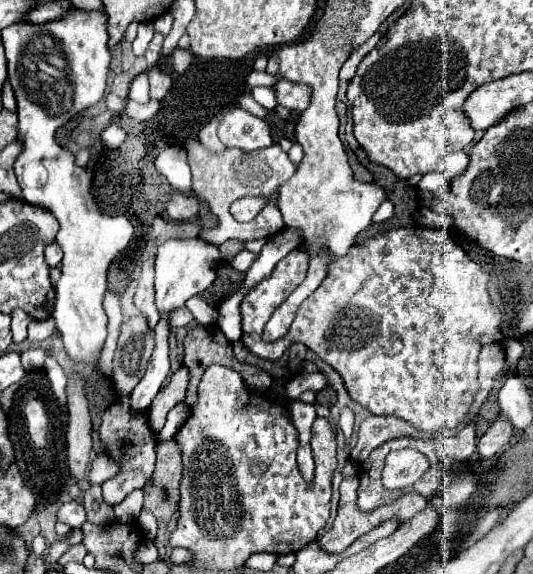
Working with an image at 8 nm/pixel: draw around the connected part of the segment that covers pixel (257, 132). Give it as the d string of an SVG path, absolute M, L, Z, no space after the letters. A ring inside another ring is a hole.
M239 107L227 109L221 117L219 125L219 139L225 143L225 147L237 147L245 153L253 153L257 149L265 149L273 145L269 125Z

